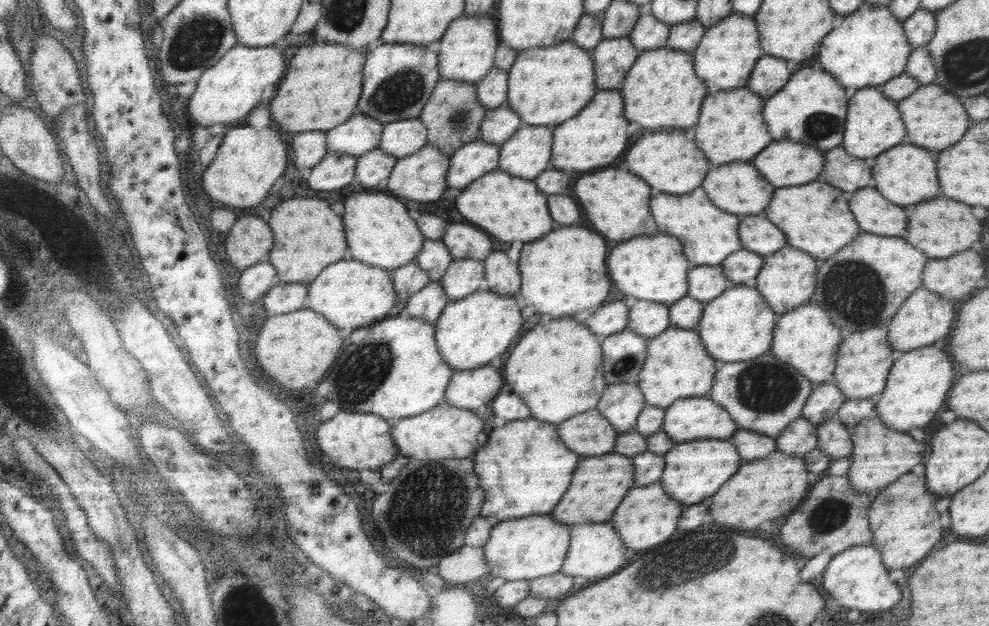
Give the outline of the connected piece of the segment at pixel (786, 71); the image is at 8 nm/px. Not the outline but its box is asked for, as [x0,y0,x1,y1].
[746,54,792,99]

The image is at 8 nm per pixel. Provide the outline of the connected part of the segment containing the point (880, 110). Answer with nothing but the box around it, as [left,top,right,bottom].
[840,87,905,159]

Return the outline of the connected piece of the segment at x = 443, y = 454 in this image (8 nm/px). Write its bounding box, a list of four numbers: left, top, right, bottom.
[390,402,486,460]

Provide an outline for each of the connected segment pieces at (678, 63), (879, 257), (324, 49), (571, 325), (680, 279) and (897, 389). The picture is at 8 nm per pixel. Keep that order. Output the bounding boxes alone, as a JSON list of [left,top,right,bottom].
[[619,47,709,133],[809,231,929,333],[270,42,369,133],[502,317,607,425],[606,232,694,305],[874,345,955,433]]

